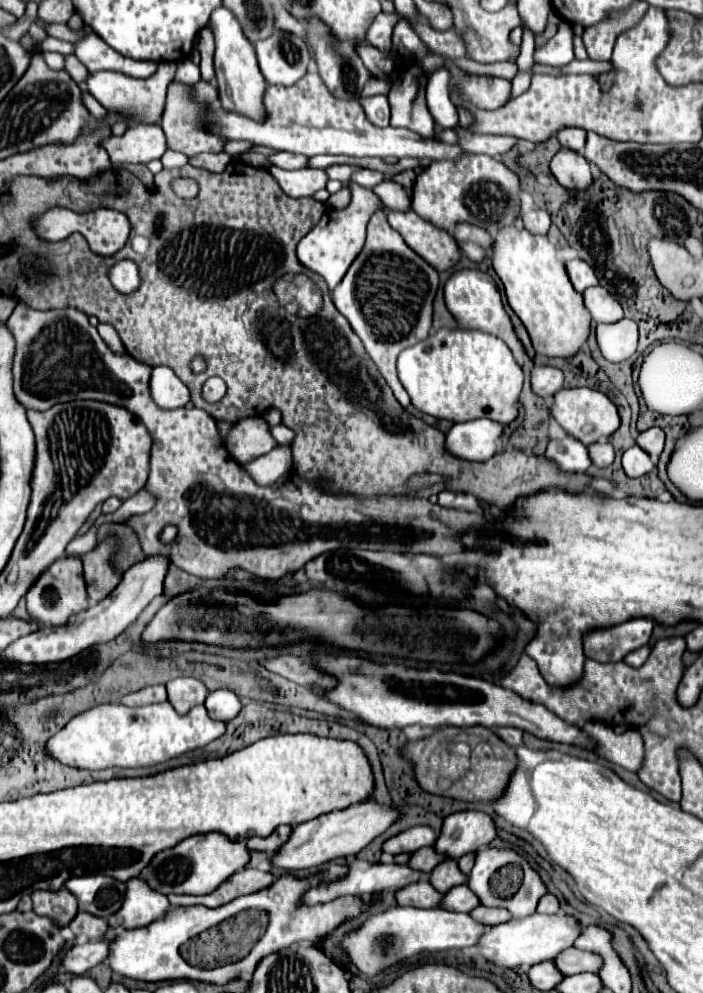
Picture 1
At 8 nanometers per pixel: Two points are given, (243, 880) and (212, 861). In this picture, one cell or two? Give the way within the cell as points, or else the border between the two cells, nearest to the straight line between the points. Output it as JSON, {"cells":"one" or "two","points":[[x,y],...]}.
{"cells":"two","points":[[168,896],[174,894],[207,895],[207,893],[214,892],[225,879],[242,870],[242,868],[246,868]]}

